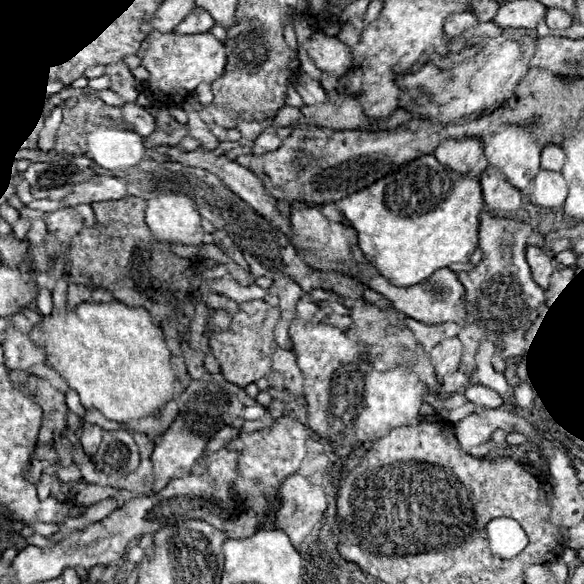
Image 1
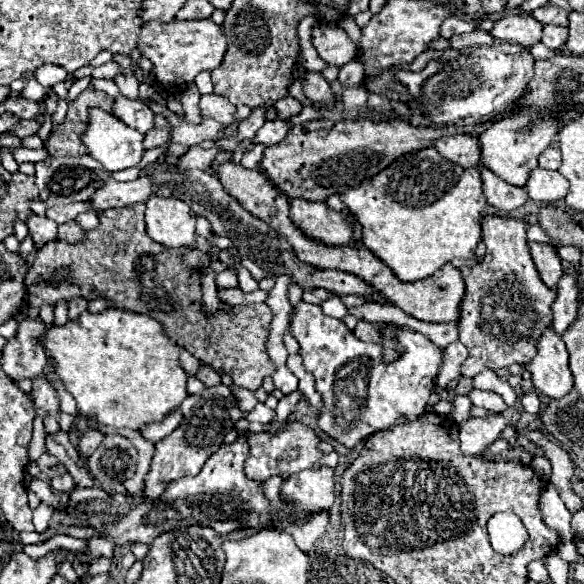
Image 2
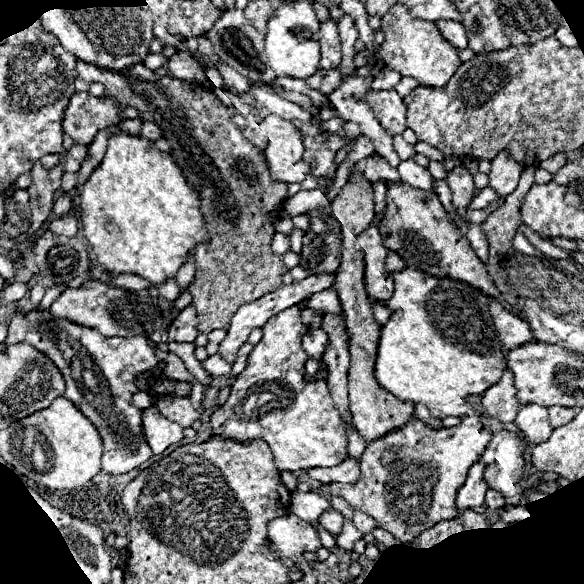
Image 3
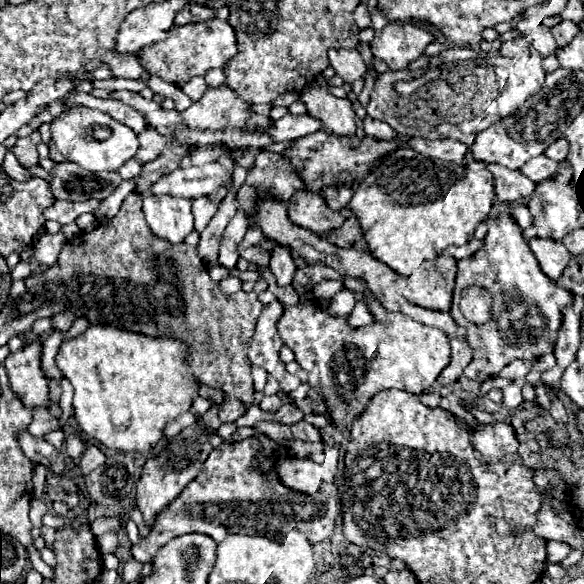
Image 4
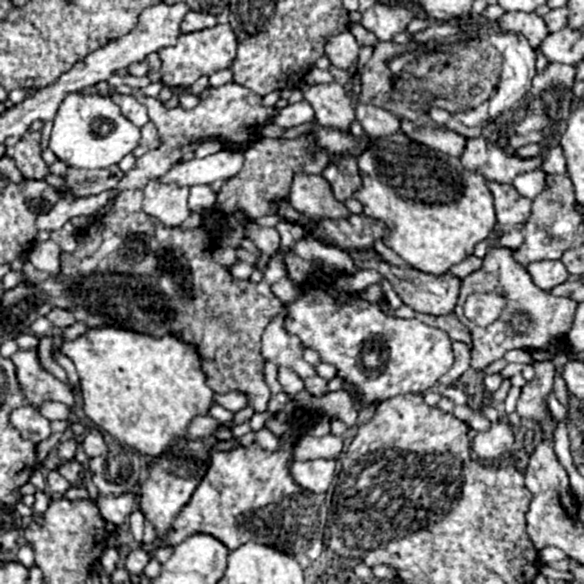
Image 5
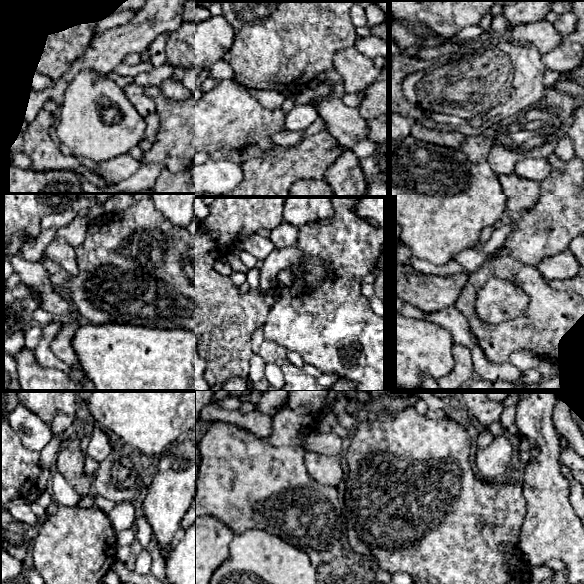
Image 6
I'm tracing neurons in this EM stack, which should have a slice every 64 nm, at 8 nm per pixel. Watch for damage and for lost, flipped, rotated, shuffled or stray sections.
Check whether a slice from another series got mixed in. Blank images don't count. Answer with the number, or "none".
none

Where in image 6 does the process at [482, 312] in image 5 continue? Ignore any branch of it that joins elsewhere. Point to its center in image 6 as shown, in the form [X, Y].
[499, 301]

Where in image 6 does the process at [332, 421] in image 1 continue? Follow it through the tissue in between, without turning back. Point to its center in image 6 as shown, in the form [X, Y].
[323, 316]

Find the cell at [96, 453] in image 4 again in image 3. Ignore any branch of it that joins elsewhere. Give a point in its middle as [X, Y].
[68, 227]

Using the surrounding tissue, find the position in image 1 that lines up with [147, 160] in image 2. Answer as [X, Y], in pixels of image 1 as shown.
[146, 158]

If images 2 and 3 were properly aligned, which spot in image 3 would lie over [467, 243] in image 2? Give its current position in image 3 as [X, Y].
[445, 409]

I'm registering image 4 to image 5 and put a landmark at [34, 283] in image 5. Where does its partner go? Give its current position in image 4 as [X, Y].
[37, 281]

